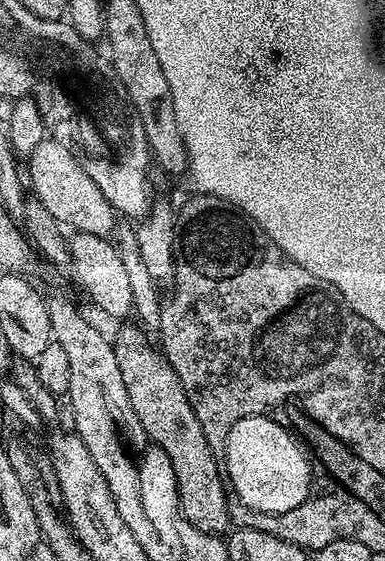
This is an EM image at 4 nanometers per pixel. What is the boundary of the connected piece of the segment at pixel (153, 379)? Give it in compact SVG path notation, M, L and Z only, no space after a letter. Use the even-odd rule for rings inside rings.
M128 323L122 324L124 326L119 330L118 337L113 337L112 340L116 366L120 366L124 390L128 390L128 402L150 442L164 450L170 460L182 516L201 532L225 533L231 527L230 504L222 489L224 476L220 471L219 457L208 446L208 438L204 438L200 422L196 422L196 414L188 402L188 394L184 394L184 386L180 386L176 370L172 370L166 357L155 345L154 348L150 345L150 340L146 337L149 335L137 323Z

